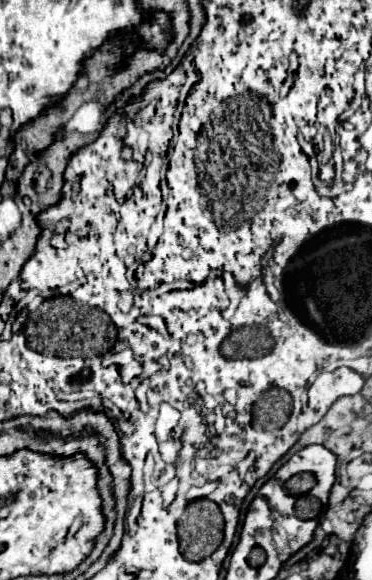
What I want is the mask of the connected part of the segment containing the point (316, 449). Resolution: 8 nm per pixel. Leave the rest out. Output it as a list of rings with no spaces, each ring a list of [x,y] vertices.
[[[313,444],[313,446],[305,446],[297,454],[293,454],[291,460],[287,462],[287,466],[283,466],[283,470],[279,470],[279,474],[287,472],[289,476],[293,476],[299,472],[313,472],[317,484],[311,488],[309,494],[319,498],[323,504],[327,504],[329,490],[335,482],[335,464],[337,464],[337,458],[327,448]]]

